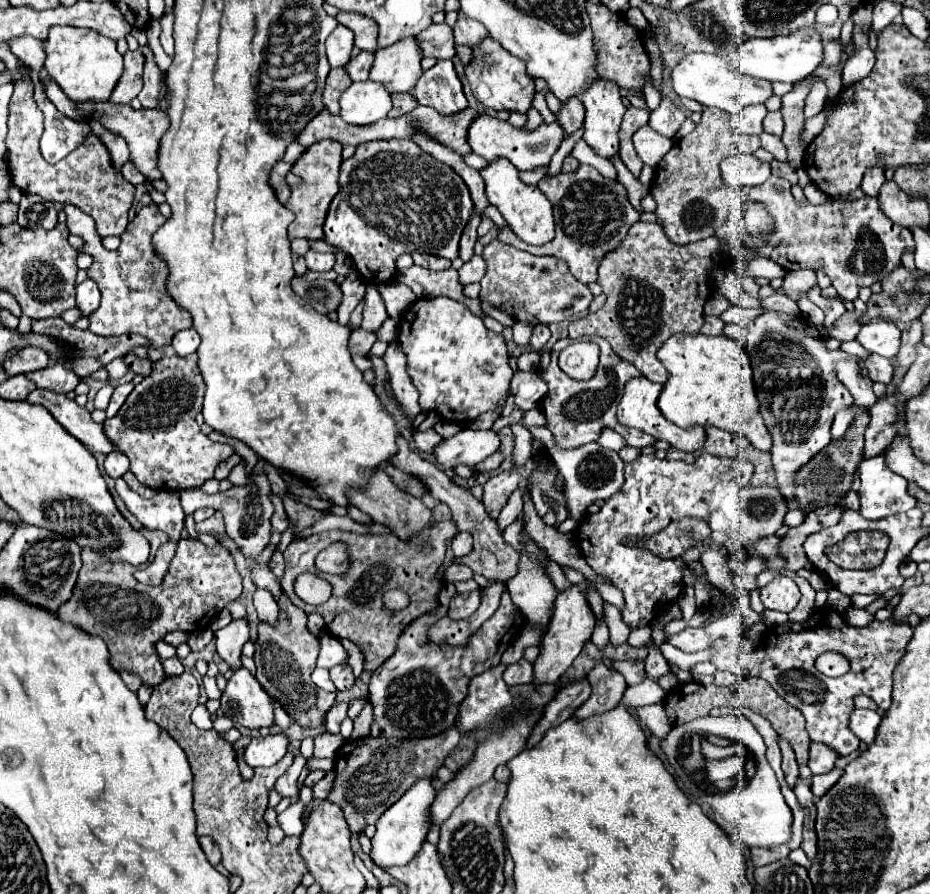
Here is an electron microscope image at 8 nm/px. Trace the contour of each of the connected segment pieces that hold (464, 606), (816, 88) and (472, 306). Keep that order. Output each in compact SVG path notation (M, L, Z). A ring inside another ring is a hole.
M480 589L470 593L456 593L450 601L448 617L450 619L466 619L480 607Z
M818 81L812 83L809 95L806 97L806 107L804 107L804 117L814 117L816 113L820 113L824 109L824 101L828 97L828 89L826 83Z
M412 265L408 269L398 271L396 279L404 285L408 285L420 299L424 297L440 297L446 295L450 299L462 301L474 315L480 315L484 319L484 325L494 331L494 333L502 333L504 325L498 323L496 319L488 317L482 313L480 309L480 301L478 299L468 299L462 293L462 285L458 281L458 271L456 269L448 269L448 271L430 271L430 269L422 269L418 265Z

